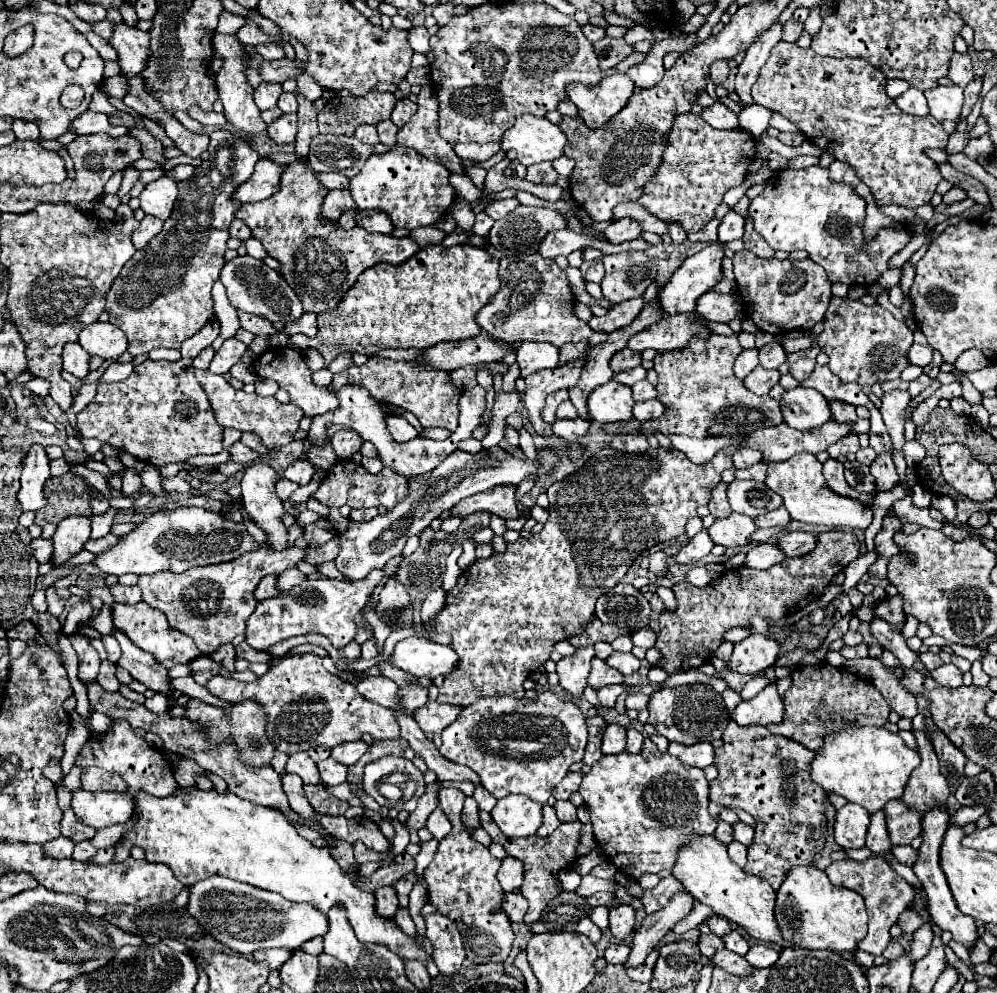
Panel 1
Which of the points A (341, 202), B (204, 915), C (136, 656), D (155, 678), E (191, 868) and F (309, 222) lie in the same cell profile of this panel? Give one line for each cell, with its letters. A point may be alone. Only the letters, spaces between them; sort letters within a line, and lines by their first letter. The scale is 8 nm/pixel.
A
B
C D
E
F

